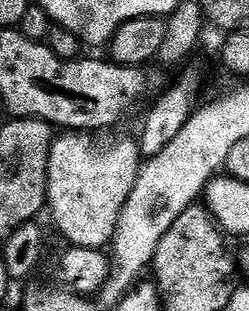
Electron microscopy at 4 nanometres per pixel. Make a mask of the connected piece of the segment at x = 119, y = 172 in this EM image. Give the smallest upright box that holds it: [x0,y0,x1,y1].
[47,133,142,249]

